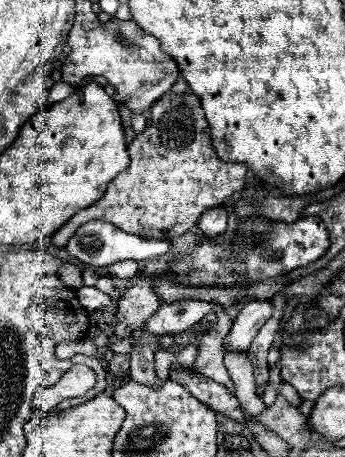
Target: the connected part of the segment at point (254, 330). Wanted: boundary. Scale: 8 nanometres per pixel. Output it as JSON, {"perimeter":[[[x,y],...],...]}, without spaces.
{"perimeter":[[[247,302],[241,312],[233,318],[233,328],[223,340],[225,350],[229,352],[247,352],[253,338],[259,334],[263,324],[271,318],[271,302]]]}

